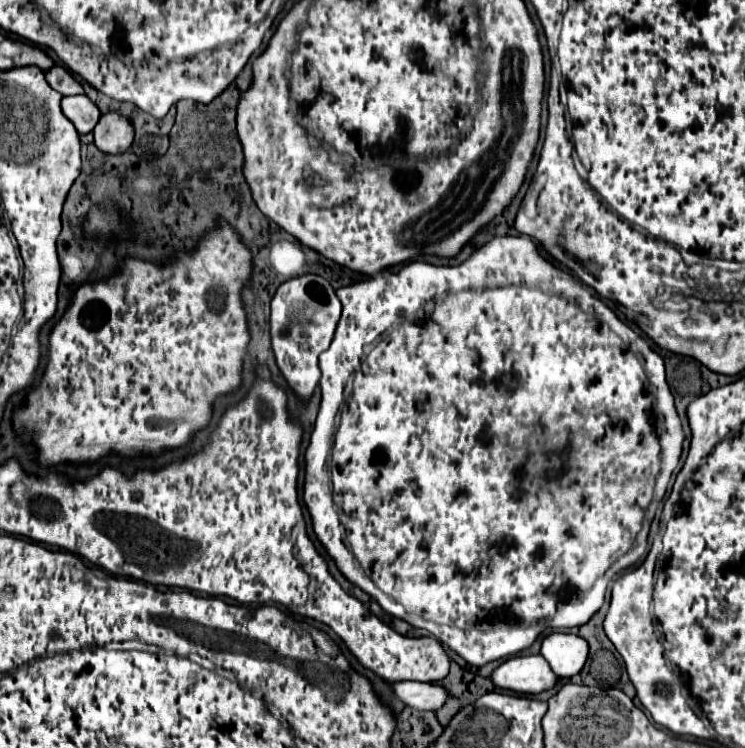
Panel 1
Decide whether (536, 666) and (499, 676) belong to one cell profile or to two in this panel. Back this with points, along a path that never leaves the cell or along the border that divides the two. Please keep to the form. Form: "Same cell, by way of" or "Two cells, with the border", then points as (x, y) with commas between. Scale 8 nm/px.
Same cell, by way of (501, 674)

